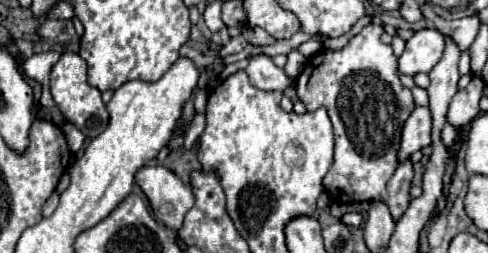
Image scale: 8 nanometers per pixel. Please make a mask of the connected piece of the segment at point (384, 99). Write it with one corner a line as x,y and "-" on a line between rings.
366,25
342,51
320,51
312,59
308,59
304,71
296,79
298,99
308,107
308,111
316,111
324,107
332,119
336,147
334,147
334,163
330,171
324,175
322,185
328,189
334,201
342,203
362,203
362,201
386,201
386,183
398,167
398,143
402,125
414,109
412,93
398,79
398,57
392,53
390,45
380,41
382,35
380,25

